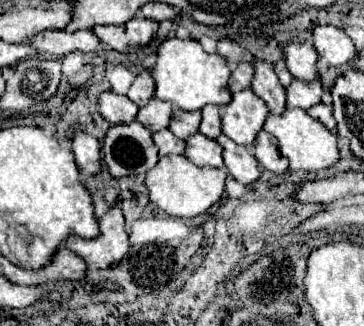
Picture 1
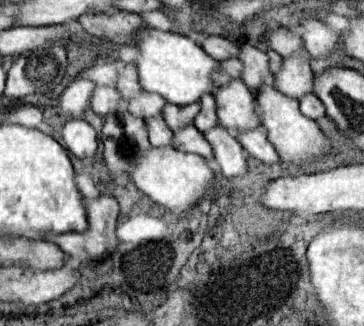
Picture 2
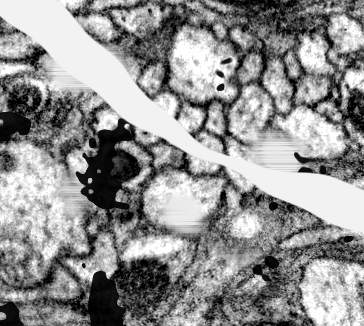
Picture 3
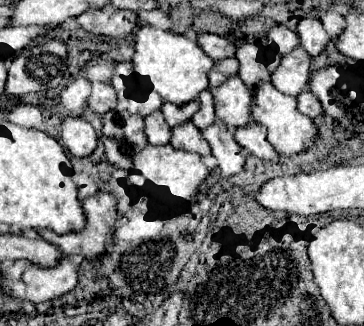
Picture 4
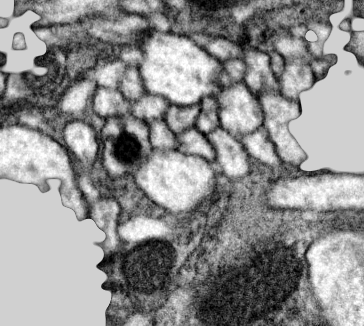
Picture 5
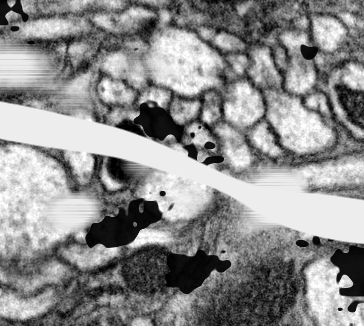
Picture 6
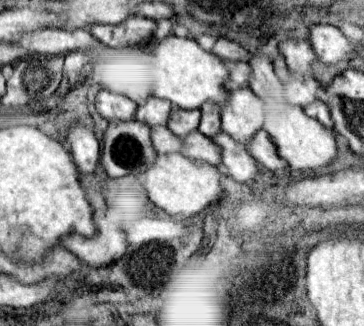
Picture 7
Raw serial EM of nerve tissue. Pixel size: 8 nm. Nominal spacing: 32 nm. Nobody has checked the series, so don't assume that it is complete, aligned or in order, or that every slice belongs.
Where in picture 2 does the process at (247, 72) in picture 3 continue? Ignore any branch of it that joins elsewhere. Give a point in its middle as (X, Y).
(229, 70)

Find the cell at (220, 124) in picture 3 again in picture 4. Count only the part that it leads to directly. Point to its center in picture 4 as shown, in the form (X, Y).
(205, 118)

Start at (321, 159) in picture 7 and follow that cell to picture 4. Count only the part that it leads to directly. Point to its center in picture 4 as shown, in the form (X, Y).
(291, 133)

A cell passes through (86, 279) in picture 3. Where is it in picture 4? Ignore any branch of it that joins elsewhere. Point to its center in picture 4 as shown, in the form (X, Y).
(102, 212)

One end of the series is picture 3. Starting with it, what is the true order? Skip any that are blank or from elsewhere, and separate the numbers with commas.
3, 1, 7, 6, 5, 2, 4

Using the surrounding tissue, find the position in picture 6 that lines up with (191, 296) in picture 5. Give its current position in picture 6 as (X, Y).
(190, 304)

